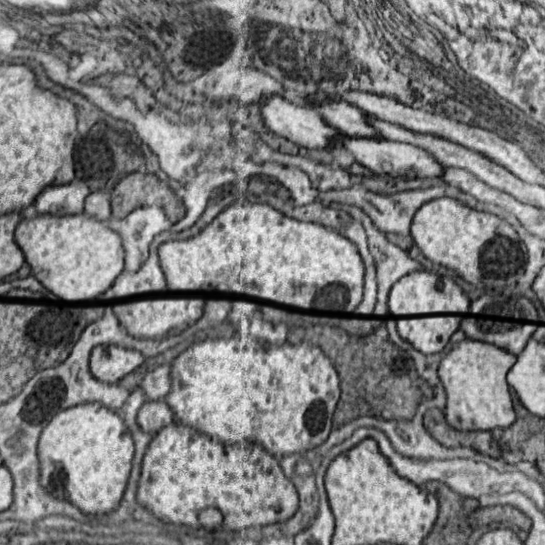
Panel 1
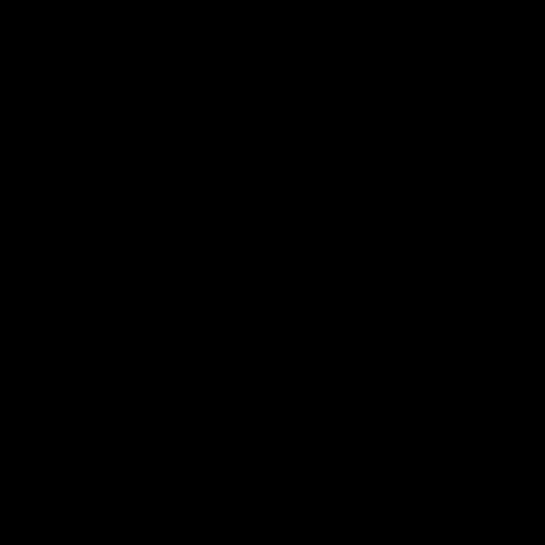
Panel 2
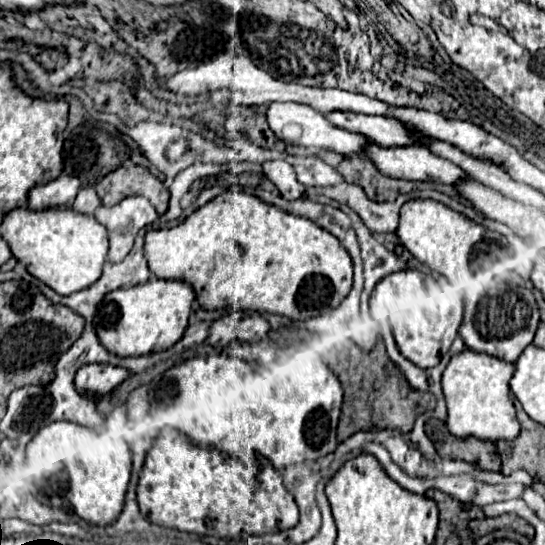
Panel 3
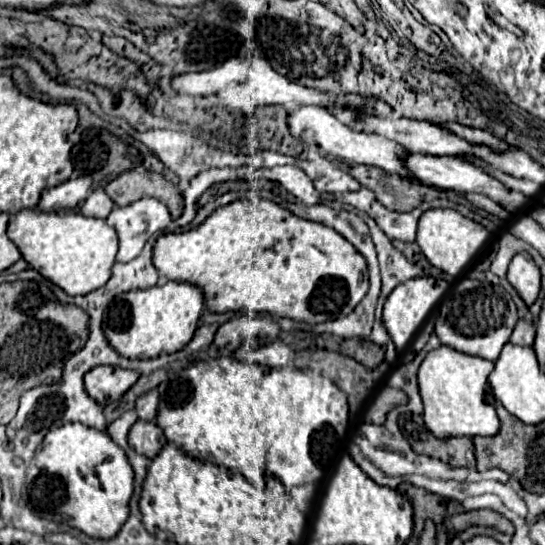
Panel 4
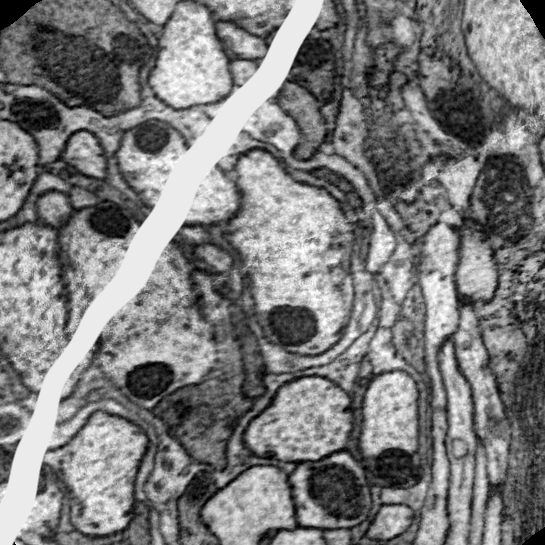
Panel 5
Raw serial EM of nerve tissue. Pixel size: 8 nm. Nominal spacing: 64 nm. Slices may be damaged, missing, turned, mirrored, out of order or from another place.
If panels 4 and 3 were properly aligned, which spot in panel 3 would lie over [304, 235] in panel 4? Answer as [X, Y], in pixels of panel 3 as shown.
[285, 231]

